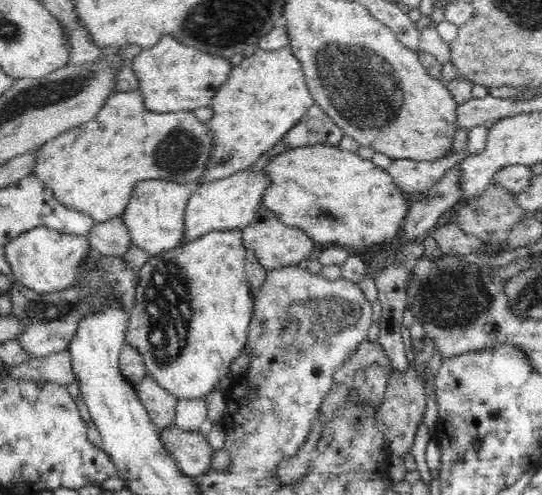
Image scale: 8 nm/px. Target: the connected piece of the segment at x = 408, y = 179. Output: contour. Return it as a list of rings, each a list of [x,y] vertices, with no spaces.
[[[468,150],[452,153],[444,159],[433,162],[417,162],[414,160],[395,159],[388,167],[397,188],[411,197],[418,193],[427,193],[453,166],[463,162],[470,154]]]

